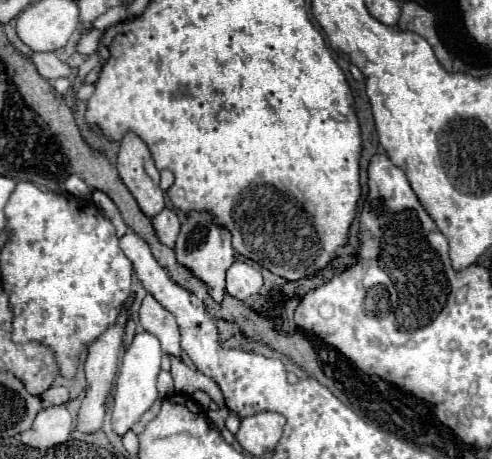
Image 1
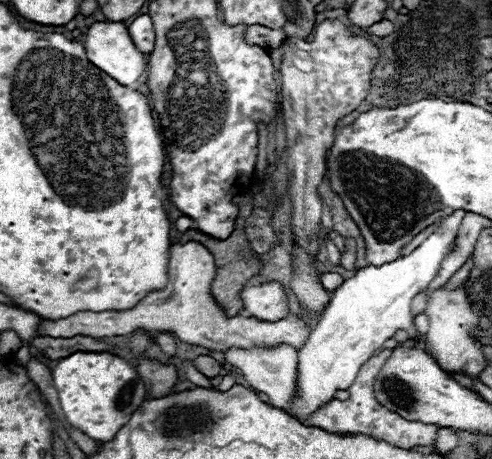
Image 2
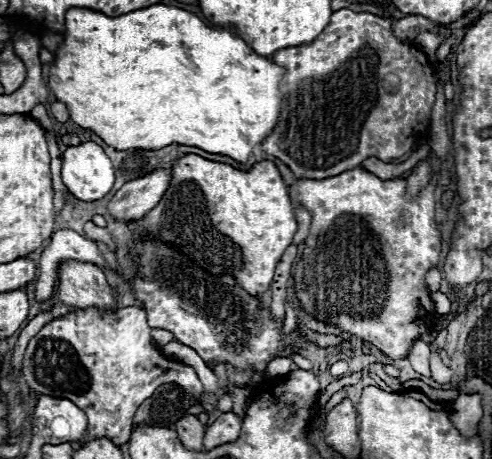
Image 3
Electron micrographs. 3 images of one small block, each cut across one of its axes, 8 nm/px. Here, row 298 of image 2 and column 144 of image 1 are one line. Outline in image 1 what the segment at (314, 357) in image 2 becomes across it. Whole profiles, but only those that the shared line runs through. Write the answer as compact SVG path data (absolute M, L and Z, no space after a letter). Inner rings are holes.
M140 332L134 336L130 348L126 350L122 358L122 366L118 370L116 378L116 394L114 394L114 412L112 412L112 428L116 434L124 434L132 428L134 422L140 420L140 416L154 404L158 398L156 392L156 378L160 372L160 360L162 360L162 348L154 334Z

